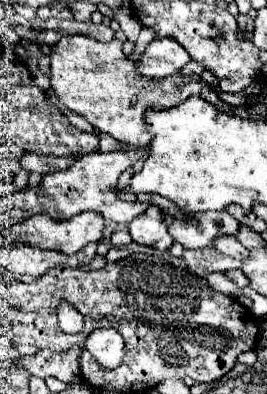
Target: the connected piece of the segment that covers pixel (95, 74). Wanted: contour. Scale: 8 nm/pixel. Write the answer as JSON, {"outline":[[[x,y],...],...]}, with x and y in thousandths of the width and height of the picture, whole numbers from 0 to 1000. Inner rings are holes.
{"outline":[[[258,89],[236,94],[221,114],[206,114],[184,135],[184,206],[199,241],[288,292],[311,292],[363,332],[423,343],[446,358],[498,363],[521,373],[551,373],[566,358],[566,338],[543,327],[536,282],[551,272],[655,272],[685,261],[708,241],[745,241],[768,256],[798,261],[813,277],[865,287],[865,277],[820,251],[813,231],[768,211],[760,201],[648,185],[610,201],[551,201],[506,185],[491,150],[453,135],[453,104],[423,99],[408,109],[378,109],[326,89]]]}

